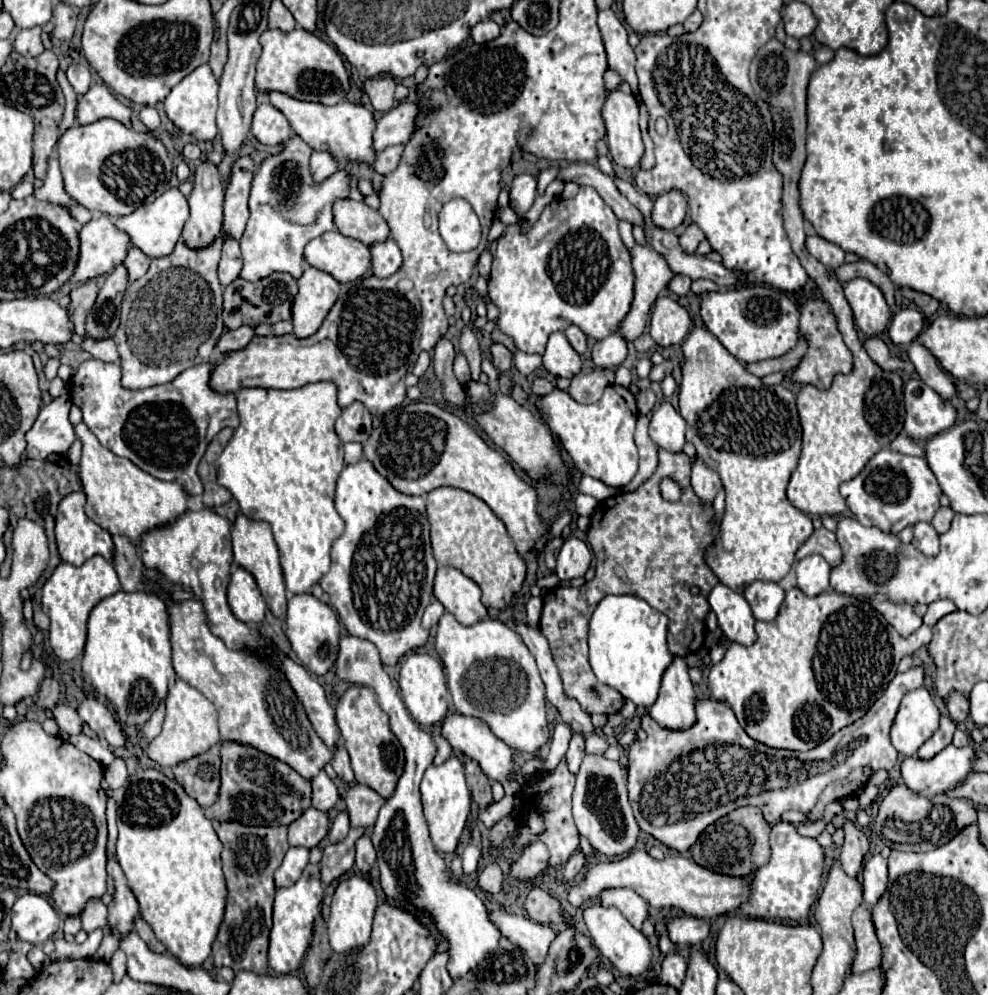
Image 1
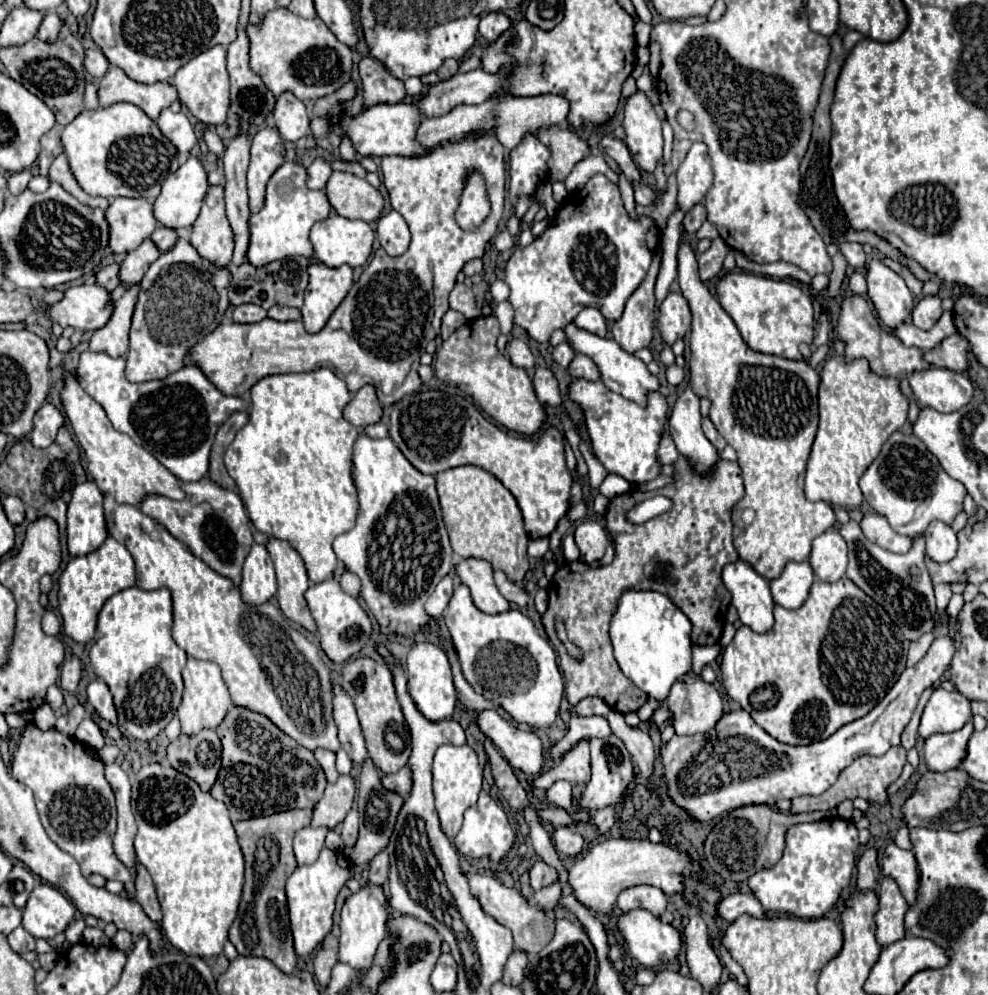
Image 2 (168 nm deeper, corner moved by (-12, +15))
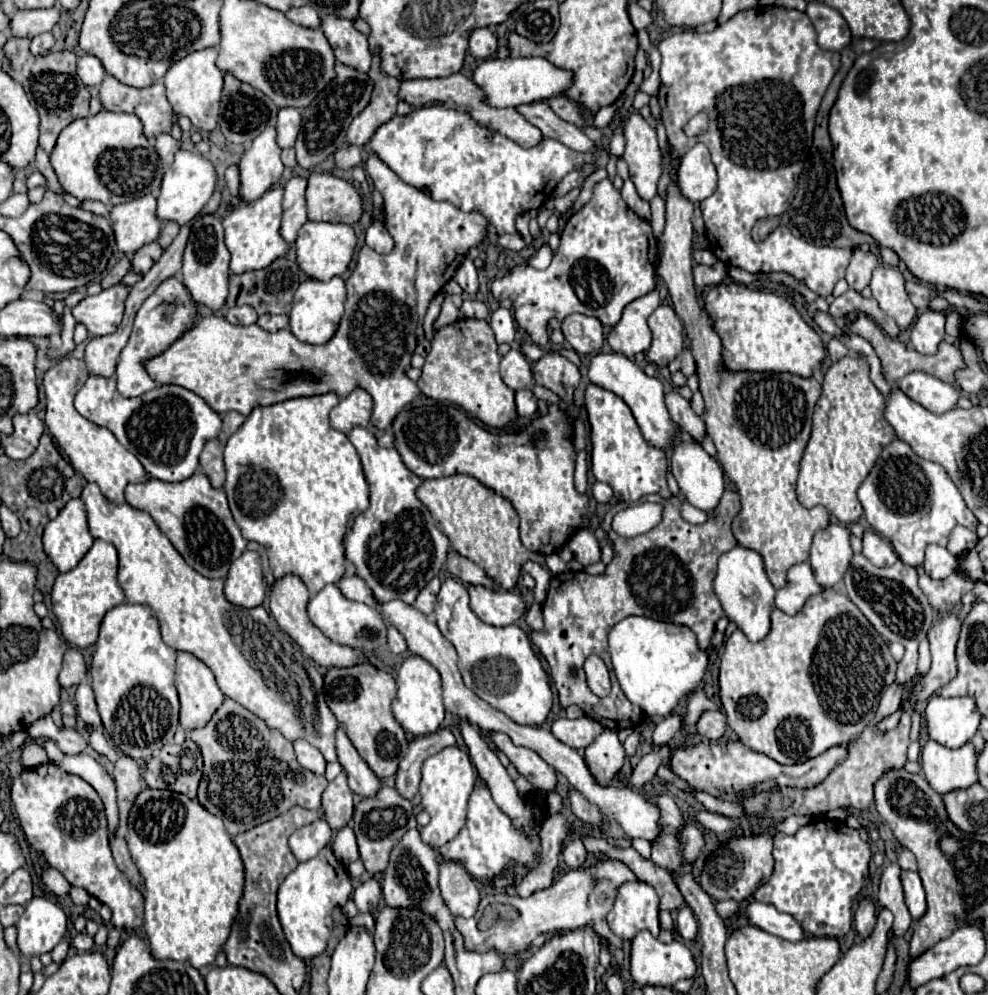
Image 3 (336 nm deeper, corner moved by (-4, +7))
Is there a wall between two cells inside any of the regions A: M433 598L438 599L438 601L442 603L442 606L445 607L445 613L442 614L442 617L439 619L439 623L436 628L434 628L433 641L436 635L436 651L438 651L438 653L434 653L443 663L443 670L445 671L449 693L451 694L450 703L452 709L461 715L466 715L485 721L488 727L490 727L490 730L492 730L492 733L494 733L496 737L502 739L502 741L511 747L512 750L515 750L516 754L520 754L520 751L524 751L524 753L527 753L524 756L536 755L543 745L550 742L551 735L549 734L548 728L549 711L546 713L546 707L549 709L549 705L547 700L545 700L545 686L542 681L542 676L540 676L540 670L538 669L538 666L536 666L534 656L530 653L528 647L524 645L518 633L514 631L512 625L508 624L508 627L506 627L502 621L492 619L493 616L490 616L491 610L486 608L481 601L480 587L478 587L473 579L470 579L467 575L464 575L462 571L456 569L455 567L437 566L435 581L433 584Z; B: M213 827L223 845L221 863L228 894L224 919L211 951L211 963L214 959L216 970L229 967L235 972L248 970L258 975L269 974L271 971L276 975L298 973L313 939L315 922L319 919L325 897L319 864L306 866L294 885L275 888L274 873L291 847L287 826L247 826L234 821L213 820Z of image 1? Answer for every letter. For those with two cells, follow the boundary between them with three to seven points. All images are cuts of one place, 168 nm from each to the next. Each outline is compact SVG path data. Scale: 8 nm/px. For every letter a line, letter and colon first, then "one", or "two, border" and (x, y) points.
A: two, border (445, 612), (450, 612), (465, 625), (471, 625), (482, 618), (490, 616)
B: two, border (275, 888), (271, 904), (272, 922), (268, 936), (267, 951), (267, 964), (270, 971)

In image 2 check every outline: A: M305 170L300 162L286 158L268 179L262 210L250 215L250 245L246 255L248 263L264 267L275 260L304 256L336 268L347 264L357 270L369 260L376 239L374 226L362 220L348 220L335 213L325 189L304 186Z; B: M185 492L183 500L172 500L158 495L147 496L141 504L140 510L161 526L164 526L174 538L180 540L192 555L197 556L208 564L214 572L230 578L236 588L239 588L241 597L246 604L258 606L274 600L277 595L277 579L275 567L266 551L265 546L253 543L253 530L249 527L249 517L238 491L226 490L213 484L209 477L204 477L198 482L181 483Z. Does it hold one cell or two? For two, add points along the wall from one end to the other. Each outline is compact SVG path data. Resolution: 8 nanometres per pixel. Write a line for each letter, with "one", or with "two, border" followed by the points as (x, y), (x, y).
A: two, border (333, 212), (317, 221), (309, 229), (308, 236), (315, 257)
B: two, border (253, 543), (242, 565), (239, 587)

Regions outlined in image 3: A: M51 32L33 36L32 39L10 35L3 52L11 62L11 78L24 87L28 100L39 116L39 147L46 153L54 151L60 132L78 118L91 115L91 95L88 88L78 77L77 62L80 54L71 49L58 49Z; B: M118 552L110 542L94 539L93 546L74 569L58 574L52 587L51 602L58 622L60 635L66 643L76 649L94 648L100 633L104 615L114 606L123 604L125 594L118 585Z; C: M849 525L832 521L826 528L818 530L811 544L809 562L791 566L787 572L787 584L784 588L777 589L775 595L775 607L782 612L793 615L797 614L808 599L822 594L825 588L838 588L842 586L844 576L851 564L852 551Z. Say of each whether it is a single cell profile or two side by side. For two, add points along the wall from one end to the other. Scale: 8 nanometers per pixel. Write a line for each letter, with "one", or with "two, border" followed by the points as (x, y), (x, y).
A: two, border (31, 39), (28, 48), (34, 55), (41, 55), (54, 49)
B: one
C: two, border (809, 562), (814, 579), (824, 589)

